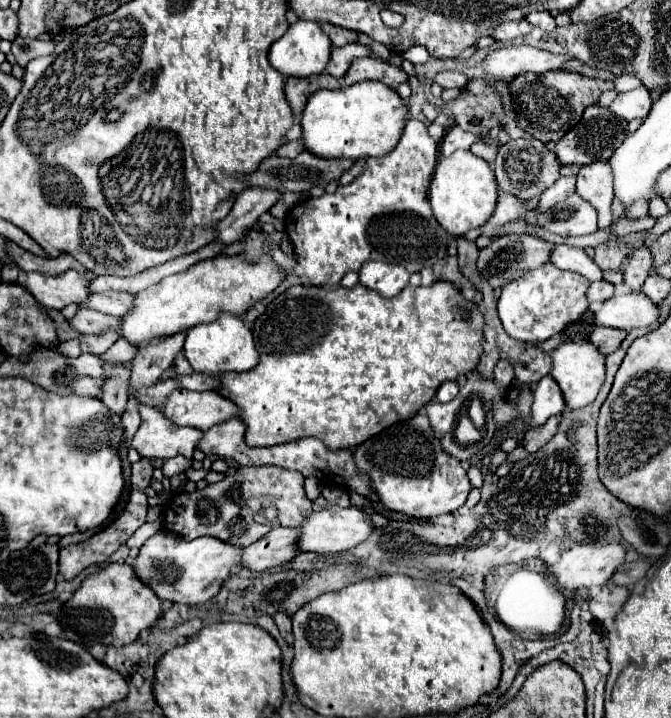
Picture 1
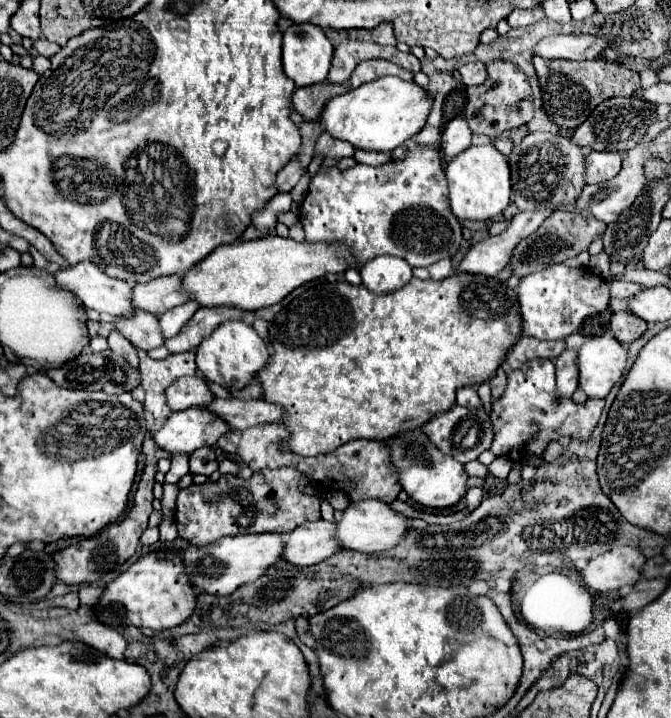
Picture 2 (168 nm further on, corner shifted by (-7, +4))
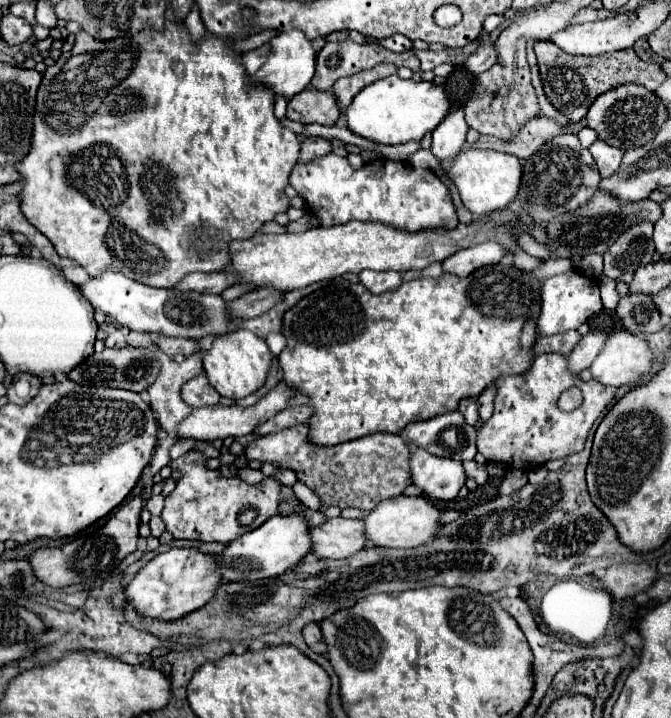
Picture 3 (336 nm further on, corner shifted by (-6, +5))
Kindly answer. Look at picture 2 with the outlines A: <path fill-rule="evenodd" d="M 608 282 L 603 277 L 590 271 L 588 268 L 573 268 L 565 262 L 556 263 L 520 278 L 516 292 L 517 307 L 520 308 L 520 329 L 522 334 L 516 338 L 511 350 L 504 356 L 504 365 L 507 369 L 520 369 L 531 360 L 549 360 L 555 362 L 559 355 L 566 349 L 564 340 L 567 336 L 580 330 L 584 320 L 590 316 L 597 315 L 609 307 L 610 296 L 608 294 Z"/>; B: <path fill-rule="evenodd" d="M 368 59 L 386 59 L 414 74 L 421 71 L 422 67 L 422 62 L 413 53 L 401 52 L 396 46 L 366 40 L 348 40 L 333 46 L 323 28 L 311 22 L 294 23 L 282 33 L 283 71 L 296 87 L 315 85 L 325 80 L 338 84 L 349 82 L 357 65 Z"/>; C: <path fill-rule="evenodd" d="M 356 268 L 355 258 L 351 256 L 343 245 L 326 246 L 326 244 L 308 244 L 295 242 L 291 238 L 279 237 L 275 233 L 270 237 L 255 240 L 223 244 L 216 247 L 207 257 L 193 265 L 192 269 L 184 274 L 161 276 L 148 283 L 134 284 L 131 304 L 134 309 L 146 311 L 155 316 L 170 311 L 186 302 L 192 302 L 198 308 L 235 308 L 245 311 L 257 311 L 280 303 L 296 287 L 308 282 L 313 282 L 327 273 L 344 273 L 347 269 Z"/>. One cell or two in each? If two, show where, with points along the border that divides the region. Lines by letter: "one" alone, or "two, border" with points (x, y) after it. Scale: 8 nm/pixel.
A: two, border (522, 334), (526, 333), (539, 339), (560, 338), (563, 340)
B: two, border (334, 46), (326, 76), (327, 79)
C: two, border (181, 275), (179, 288), (187, 296), (188, 301)

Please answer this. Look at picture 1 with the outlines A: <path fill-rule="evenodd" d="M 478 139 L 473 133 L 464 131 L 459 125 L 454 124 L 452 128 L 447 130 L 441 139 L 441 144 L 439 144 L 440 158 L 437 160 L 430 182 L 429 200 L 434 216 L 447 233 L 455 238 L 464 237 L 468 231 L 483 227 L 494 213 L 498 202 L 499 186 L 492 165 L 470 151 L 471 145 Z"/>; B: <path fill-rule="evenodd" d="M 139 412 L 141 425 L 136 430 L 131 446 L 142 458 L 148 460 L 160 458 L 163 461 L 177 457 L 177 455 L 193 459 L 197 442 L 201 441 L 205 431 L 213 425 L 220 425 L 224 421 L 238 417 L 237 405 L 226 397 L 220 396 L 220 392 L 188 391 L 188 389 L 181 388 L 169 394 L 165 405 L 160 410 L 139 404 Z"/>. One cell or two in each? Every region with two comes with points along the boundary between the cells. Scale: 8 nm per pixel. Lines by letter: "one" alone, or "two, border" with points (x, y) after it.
A: two, border (469, 150), (459, 148), (447, 156), (440, 156)
B: two, border (159, 410), (175, 424), (199, 428), (203, 432)

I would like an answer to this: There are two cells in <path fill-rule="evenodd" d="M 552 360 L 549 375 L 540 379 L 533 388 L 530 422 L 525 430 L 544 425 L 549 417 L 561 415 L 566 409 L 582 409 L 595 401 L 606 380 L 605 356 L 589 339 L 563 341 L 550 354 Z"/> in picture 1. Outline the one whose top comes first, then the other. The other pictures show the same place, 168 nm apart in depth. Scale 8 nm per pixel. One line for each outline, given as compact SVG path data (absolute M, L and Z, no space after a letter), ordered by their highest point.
M589 339L563 341L550 354L552 360L550 376L564 395L567 409L582 409L595 401L606 380L605 356Z
M550 374L542 377L533 388L530 422L526 423L525 430L544 425L549 417L561 415L566 409L564 395L558 384Z

